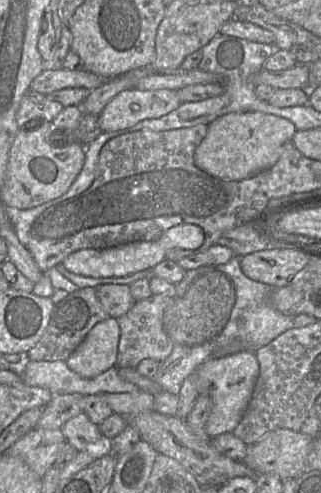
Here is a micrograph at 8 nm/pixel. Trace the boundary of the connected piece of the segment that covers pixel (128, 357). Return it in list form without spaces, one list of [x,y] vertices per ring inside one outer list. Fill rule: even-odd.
[[[153,294],[149,298],[135,301],[126,314],[116,318],[120,326],[115,365],[117,368],[136,368],[144,359],[155,359],[162,362],[171,354],[174,343],[164,330],[163,318],[172,299],[165,295]]]

